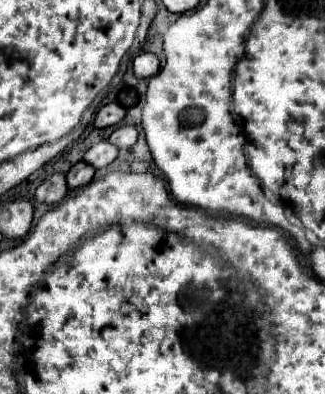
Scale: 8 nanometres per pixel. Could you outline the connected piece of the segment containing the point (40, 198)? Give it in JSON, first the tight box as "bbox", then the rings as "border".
{"bbox":[36,173,68,205],"border":[[[56,173],[52,177],[48,177],[36,191],[36,201],[38,203],[48,203],[48,205],[56,205],[60,203],[68,193],[66,187],[66,179],[62,173]]]}

